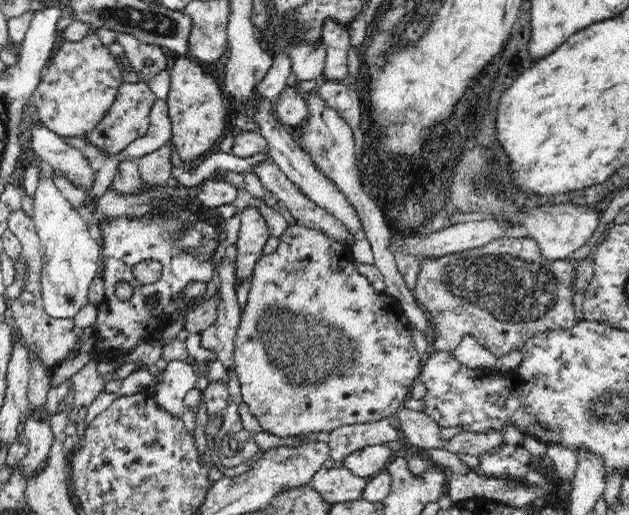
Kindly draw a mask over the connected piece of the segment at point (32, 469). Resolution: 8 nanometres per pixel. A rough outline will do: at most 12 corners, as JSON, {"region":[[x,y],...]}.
{"region":[[28,418],[28,453],[19,463],[34,475],[55,435],[48,420]]}

